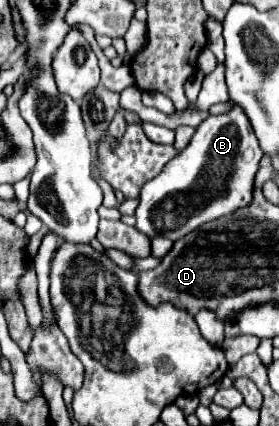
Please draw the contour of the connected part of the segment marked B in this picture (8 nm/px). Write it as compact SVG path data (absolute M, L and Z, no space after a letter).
M239 104L229 112L209 116L193 134L189 146L173 158L159 176L145 182L135 210L135 228L153 236L179 240L201 224L243 208L253 198L253 180L263 152Z

